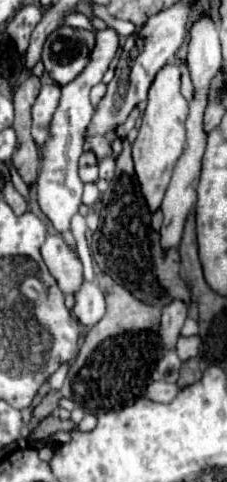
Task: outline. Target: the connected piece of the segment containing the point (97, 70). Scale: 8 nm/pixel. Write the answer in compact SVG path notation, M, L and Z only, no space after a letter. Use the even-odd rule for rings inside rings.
M107 27L97 33L97 45L91 53L91 63L85 67L85 71L73 79L69 85L61 87L61 97L59 105L53 113L51 125L49 125L49 139L41 147L41 169L39 169L39 179L37 179L37 201L41 205L41 211L49 217L53 227L61 231L63 239L75 247L75 239L69 229L71 217L77 213L81 205L81 195L83 195L83 181L79 179L77 173L77 163L83 153L83 131L87 129L87 123L91 121L93 115L93 105L89 101L89 89L97 83L101 83L103 73L107 71L111 59L115 57L119 47L119 33L113 27Z

